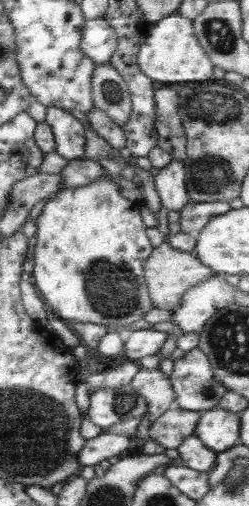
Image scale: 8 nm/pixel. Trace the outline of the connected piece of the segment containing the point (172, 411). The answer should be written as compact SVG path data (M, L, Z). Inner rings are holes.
M180 407L169 408L151 423L149 438L174 452L187 436L194 434L199 418L201 411L193 412Z

